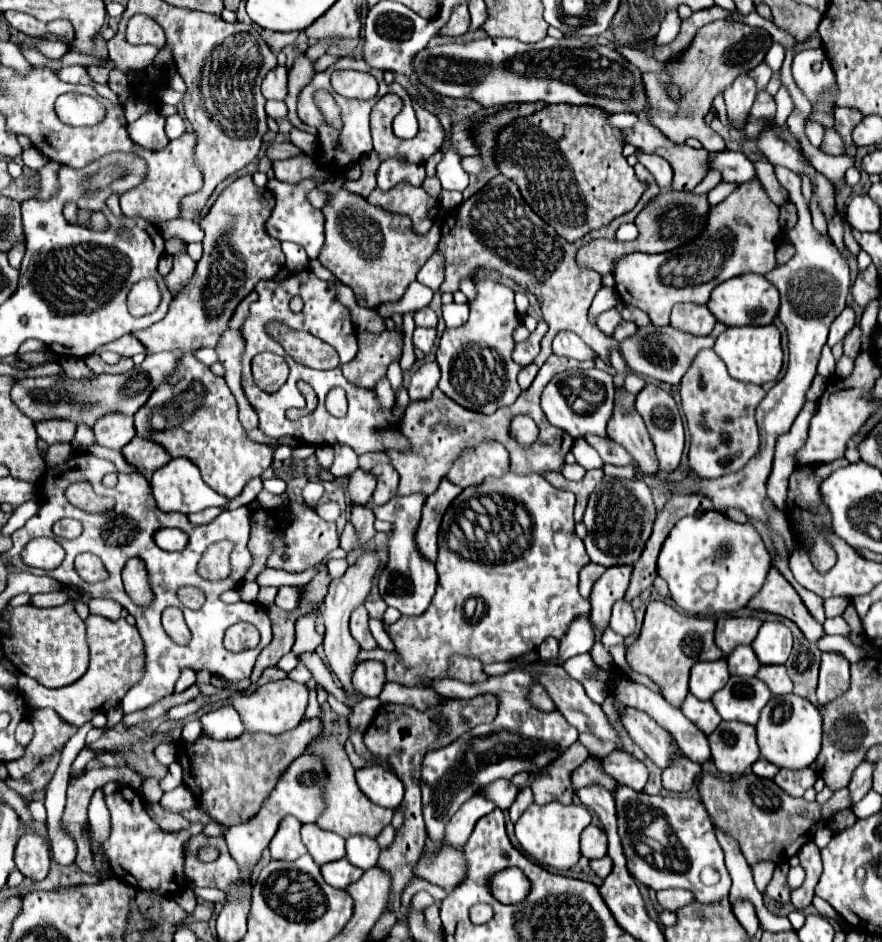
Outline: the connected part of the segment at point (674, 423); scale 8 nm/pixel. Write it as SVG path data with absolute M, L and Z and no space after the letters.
M649 383L637 395L635 407L641 413L641 417L643 417L645 425L647 425L649 437L651 437L651 441L655 445L655 453L657 453L657 461L659 461L659 475L673 473L679 467L679 461L681 461L681 455L683 455L683 441L685 441L683 423L681 423L681 415L679 415L675 399L667 391L663 391L661 387Z

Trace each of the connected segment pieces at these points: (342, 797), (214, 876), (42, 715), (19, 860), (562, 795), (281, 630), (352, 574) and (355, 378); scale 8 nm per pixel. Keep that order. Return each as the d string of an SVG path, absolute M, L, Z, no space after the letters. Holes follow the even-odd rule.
M325 737L325 753L319 755L325 761L325 787L323 787L323 791L325 791L325 797L323 797L325 809L319 815L317 825L321 829L333 831L333 833L337 833L337 835L341 835L345 839L351 837L351 835L377 837L381 833L381 829L391 823L393 811L391 809L385 809L385 807L379 807L379 805L373 805L361 793L361 789L355 783L355 769L349 763L349 757L347 757L343 745L331 741L331 753L327 753L327 745L329 745L329 739Z
M197 835L197 837L193 837L189 841L189 849L191 849L191 855L187 857L187 879L189 879L189 885L217 887L221 891L227 891L239 879L237 863L233 861L231 853L227 851L227 845L225 845L223 837ZM203 845L215 845L219 849L219 859L213 861L213 863L197 861L195 853Z
M35 709L31 725L35 727L35 737L25 747L25 757L5 763L11 779L21 779L23 775L31 773L41 757L51 757L53 753L61 751L65 741L77 731L71 725L59 721L53 709Z
M27 831L19 837L15 847L17 869L33 883L43 881L49 873L49 845L47 839L35 831Z
M577 741L557 761L553 761L553 765L545 767L539 775L535 775L535 779L531 783L531 789L533 789L533 795L535 795L535 803L545 805L545 803L551 803L551 801L559 801L563 805L569 805L571 797L573 797L569 775L587 757L589 757L587 747Z
M275 603L265 607L271 623L273 623L273 641L259 653L255 669L251 673L251 681L255 683L261 673L267 667L277 665L277 661L291 651L293 643L295 643L295 623L299 619L299 611L285 611L281 607L277 607Z
M367 553L361 559L357 559L357 563L351 565L347 569L347 573L339 581L333 581L329 585L329 593L325 597L325 611L323 611L323 621L325 621L326 627L323 647L325 647L325 655L329 666L332 672L341 679L343 687L349 693L357 695L359 699L363 699L363 697L357 691L353 691L353 687L351 687L351 673L355 669L355 657L359 653L359 645L357 645L357 641L349 633L349 617L351 617L353 609L363 605L365 597L369 595L375 571L377 571L377 557L375 557L375 553Z
M385 329L383 333L357 333L359 351L353 361L341 367L345 379L357 387L375 389L377 383L387 375L387 367L401 359L403 339L405 335L401 329Z

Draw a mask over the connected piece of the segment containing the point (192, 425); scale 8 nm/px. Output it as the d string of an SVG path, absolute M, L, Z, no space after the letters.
M181 355L179 361L181 365L169 383L161 385L141 411L135 413L137 435L157 441L171 457L191 459L211 489L227 497L237 497L247 481L261 477L273 463L275 449L247 437L237 419L235 397L223 377L213 375L207 365L195 359L195 355Z

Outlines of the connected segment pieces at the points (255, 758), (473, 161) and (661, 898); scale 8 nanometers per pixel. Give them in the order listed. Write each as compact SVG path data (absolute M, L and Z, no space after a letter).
M309 719L301 721L295 729L281 735L267 733L243 733L237 739L229 741L213 741L201 735L193 745L187 745L179 753L179 763L183 767L183 783L189 785L205 809L209 809L209 817L217 819L225 827L237 825L253 817L269 791L273 791L279 775L305 753L309 741L321 733L321 721Z
M463 157L461 165L469 175L479 175L483 171L483 159L481 157Z
M665 889L665 891L657 891L657 903L665 909L665 911L677 911L685 905L691 905L695 901L691 891L679 891L679 889Z

